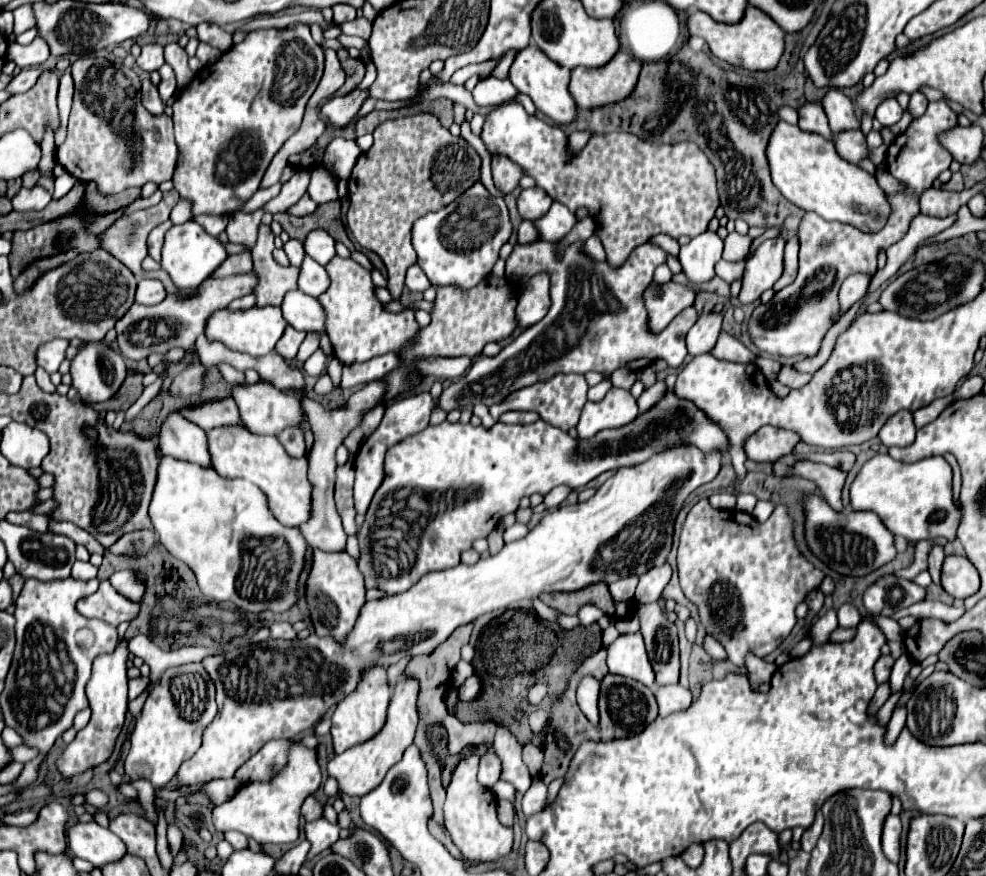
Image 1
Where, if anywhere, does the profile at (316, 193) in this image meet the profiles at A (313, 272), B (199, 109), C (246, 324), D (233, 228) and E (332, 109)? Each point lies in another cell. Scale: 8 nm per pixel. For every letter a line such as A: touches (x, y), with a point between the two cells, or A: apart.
A: apart
B: apart
C: apart
D: apart
E: apart

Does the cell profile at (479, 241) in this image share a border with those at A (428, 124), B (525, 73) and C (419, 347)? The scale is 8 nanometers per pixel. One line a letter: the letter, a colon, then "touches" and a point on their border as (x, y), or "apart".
A: touches (431, 211)
B: apart
C: touches (464, 288)

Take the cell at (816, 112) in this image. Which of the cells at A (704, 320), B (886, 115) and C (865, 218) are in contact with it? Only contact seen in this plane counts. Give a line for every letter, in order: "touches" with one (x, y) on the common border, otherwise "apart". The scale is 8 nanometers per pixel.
A: apart
B: apart
C: touches (813, 131)

